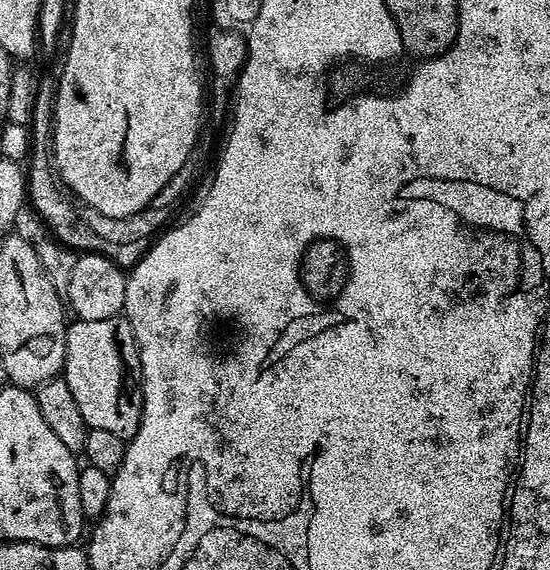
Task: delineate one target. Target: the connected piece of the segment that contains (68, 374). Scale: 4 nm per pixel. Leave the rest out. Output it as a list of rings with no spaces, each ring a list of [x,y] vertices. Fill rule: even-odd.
[[[115,315],[107,320],[76,318],[68,322],[61,377],[77,400],[88,428],[117,433],[125,441],[135,436],[143,412],[143,378],[135,334],[127,318]]]

